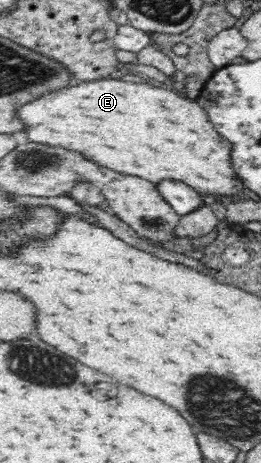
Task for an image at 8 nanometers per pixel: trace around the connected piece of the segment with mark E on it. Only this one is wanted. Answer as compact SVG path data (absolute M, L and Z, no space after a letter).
M110 77L92 82L80 82L80 84L76 84L76 86L68 86L68 88L62 88L62 90L58 90L58 92L54 92L54 94L44 94L44 96L36 98L34 102L28 102L26 106L18 108L18 118L22 118L22 122L26 124L26 134L28 134L28 140L30 140L30 142L40 142L40 144L46 144L46 146L58 146L58 148L66 148L66 150L74 150L74 152L86 154L86 158L90 158L90 160L96 162L98 166L106 166L106 168L110 168L110 170L115 170L122 174L128 174L140 179L144 178L154 184L160 182L162 179L172 179L186 183L188 186L195 188L204 195L220 195L227 197L240 195L240 192L245 188L244 184L242 184L242 179L234 172L233 163L230 162L232 143L214 130L206 111L202 109L195 100L184 99L177 96L177 94L174 94L172 91L157 88L156 84L152 82L135 84L134 82L113 80Z

